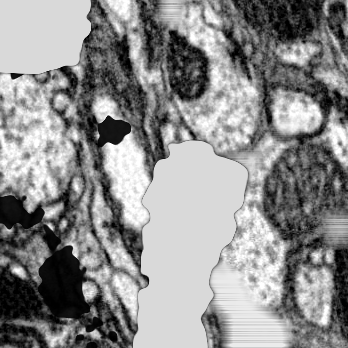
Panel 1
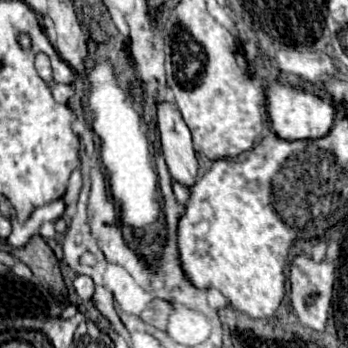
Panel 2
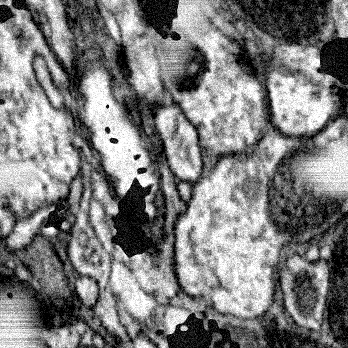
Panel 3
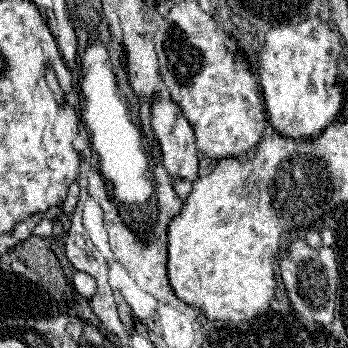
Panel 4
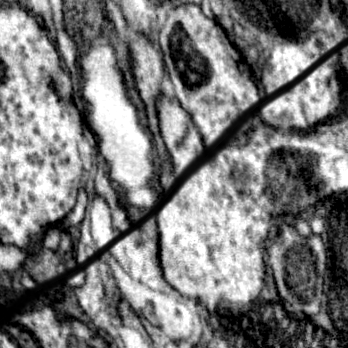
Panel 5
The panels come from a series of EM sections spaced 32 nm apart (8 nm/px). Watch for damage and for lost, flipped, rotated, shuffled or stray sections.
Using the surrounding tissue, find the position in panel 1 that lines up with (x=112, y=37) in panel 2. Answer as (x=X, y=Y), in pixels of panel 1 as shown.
(x=108, y=39)

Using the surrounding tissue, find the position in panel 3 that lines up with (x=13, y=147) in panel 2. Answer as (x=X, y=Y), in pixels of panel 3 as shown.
(x=13, y=154)

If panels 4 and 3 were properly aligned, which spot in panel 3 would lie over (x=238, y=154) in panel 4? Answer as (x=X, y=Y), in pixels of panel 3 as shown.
(x=240, y=151)

